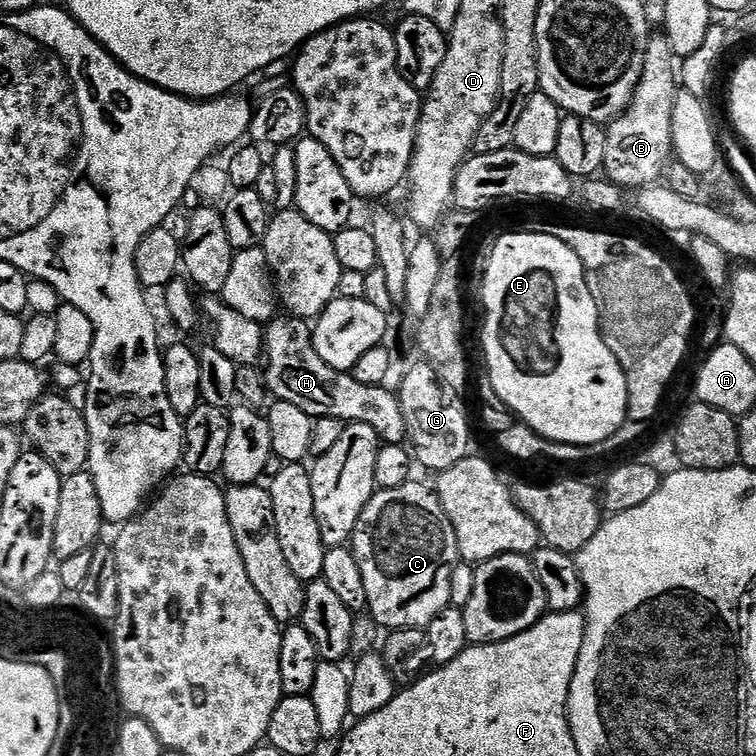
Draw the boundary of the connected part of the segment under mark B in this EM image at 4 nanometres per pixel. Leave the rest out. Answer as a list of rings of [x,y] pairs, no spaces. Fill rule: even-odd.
[[[653,35],[646,46],[642,74],[630,106],[618,119],[607,125],[606,158],[602,172],[621,189],[639,190],[657,183],[670,163],[673,155],[671,119],[678,91],[678,68],[672,63],[674,57],[667,36]]]

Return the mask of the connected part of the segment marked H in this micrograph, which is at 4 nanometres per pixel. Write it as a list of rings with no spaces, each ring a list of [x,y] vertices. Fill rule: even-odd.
[[[280,314],[267,325],[264,334],[264,350],[268,369],[264,372],[264,380],[268,388],[273,392],[273,397],[282,402],[290,402],[298,406],[298,410],[306,410],[306,414],[313,418],[325,416],[326,418],[338,418],[349,424],[365,424],[370,426],[380,435],[384,444],[405,443],[408,431],[406,430],[406,418],[402,418],[402,406],[399,395],[392,392],[388,386],[378,384],[363,384],[352,377],[351,372],[339,372],[334,366],[326,366],[322,358],[318,358],[318,350],[314,350],[312,341],[312,328],[305,321],[291,315]]]

